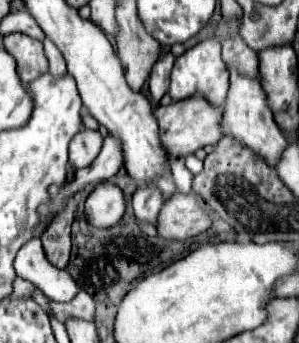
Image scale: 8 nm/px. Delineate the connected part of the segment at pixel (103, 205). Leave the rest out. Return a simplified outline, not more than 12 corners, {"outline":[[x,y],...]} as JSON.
{"outline":[[112,182],[96,186],[86,200],[88,222],[116,226],[126,198]]}

